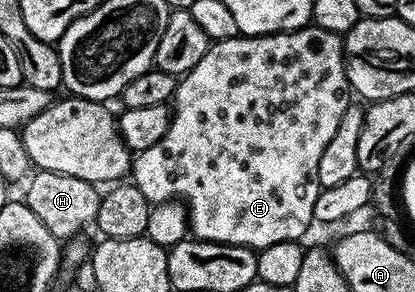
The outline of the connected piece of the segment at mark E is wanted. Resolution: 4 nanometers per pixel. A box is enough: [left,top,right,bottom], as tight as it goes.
[132,26,352,250]

